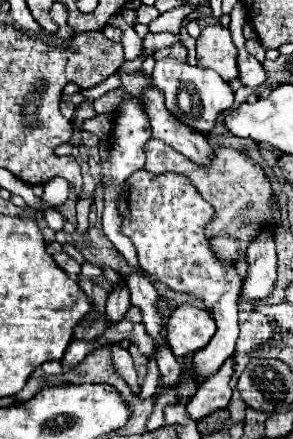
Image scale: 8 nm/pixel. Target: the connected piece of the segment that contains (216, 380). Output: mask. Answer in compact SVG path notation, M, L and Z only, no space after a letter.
M228 359L212 379L206 379L196 395L188 403L188 415L192 421L202 421L204 417L212 415L214 411L226 409L232 397L230 377L234 373L234 359Z

